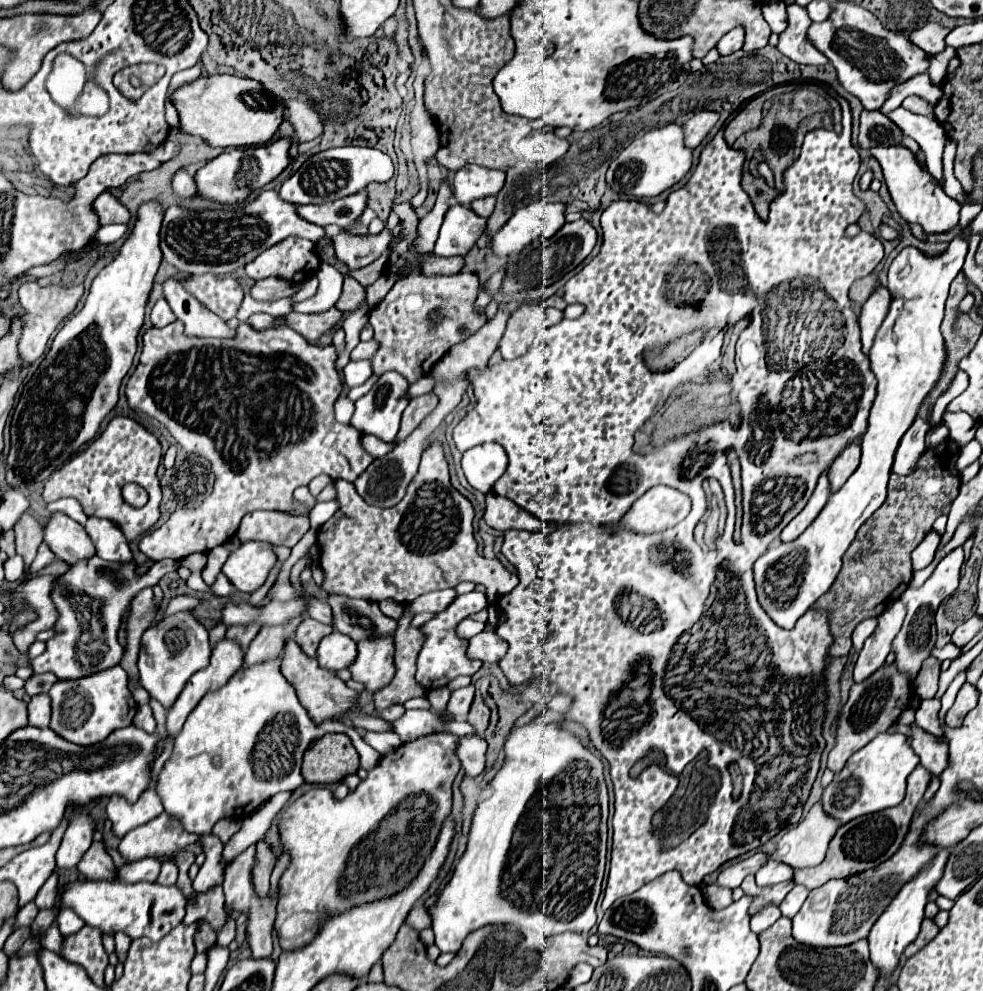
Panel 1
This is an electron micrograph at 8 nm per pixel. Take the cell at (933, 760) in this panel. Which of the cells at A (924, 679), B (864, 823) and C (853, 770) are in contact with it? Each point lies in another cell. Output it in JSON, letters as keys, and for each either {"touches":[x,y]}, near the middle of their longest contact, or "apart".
{"A":"apart","B":{"touches":[925,768]},"C":{"touches":[914,752]}}

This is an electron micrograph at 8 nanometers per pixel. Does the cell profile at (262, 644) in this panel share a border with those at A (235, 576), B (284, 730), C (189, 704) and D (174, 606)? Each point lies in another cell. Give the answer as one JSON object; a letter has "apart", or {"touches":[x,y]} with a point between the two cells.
{"A":"apart","B":{"touches":[262,662]},"C":{"touches":[243,659]},"D":"apart"}

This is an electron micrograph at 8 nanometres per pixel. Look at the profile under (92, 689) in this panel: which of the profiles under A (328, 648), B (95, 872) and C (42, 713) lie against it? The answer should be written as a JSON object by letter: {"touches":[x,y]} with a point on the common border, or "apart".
{"A":"apart","B":"apart","C":{"touches":[51,709]}}

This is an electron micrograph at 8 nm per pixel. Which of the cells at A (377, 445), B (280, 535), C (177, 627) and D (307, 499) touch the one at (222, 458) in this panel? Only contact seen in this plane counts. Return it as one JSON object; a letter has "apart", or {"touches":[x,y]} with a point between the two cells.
{"A":{"touches":[365,448]},"B":{"touches":[264,510]},"C":"apart","D":{"touches":[297,488]}}

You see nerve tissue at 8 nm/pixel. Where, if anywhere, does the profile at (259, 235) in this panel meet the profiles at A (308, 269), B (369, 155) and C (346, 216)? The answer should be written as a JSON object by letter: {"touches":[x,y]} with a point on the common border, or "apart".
{"A":{"touches":[282,240]},"B":{"touches":[285,200]},"C":{"touches":[307,219]}}

